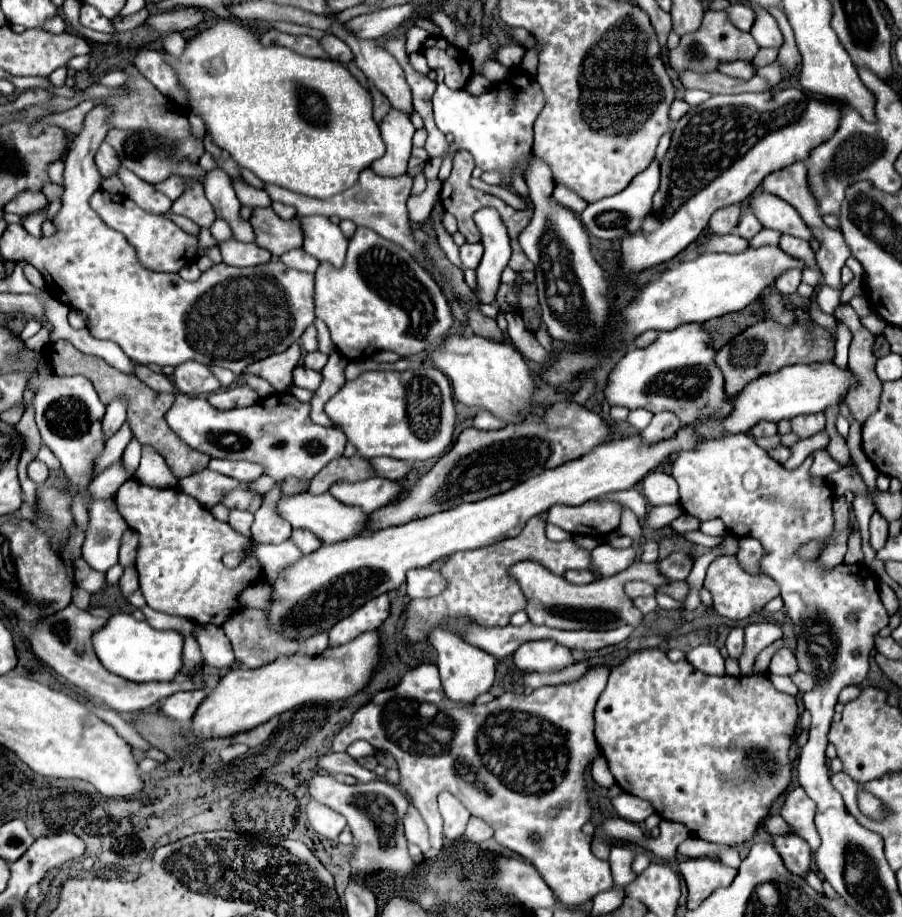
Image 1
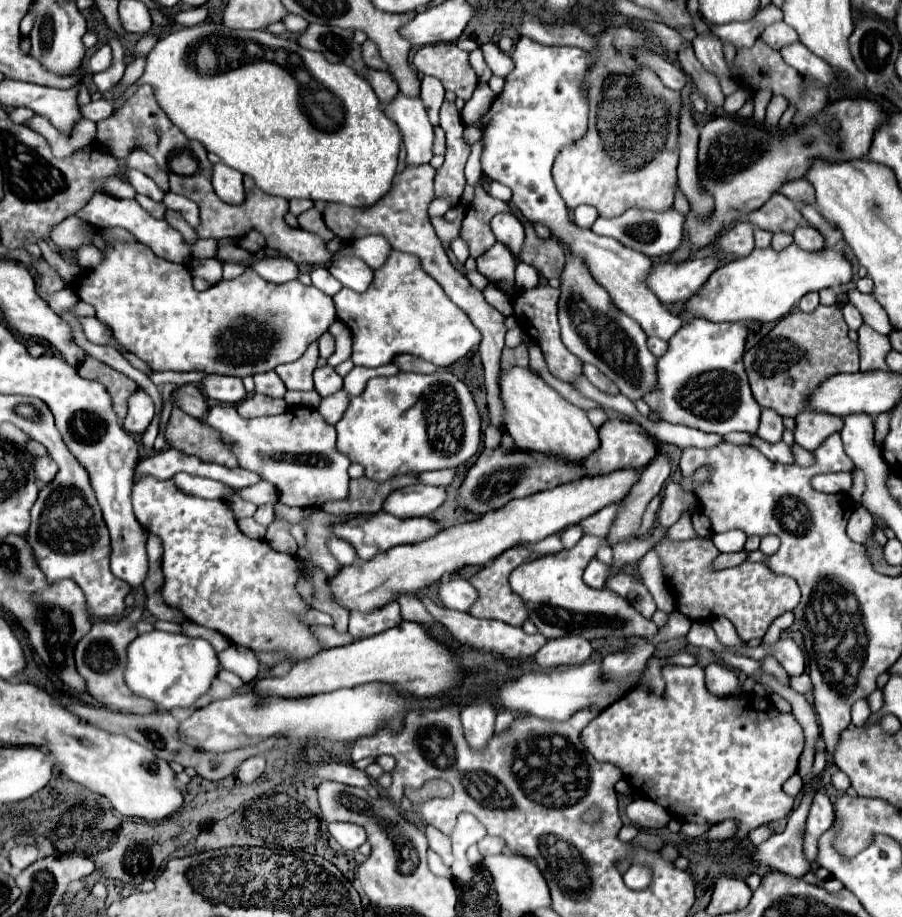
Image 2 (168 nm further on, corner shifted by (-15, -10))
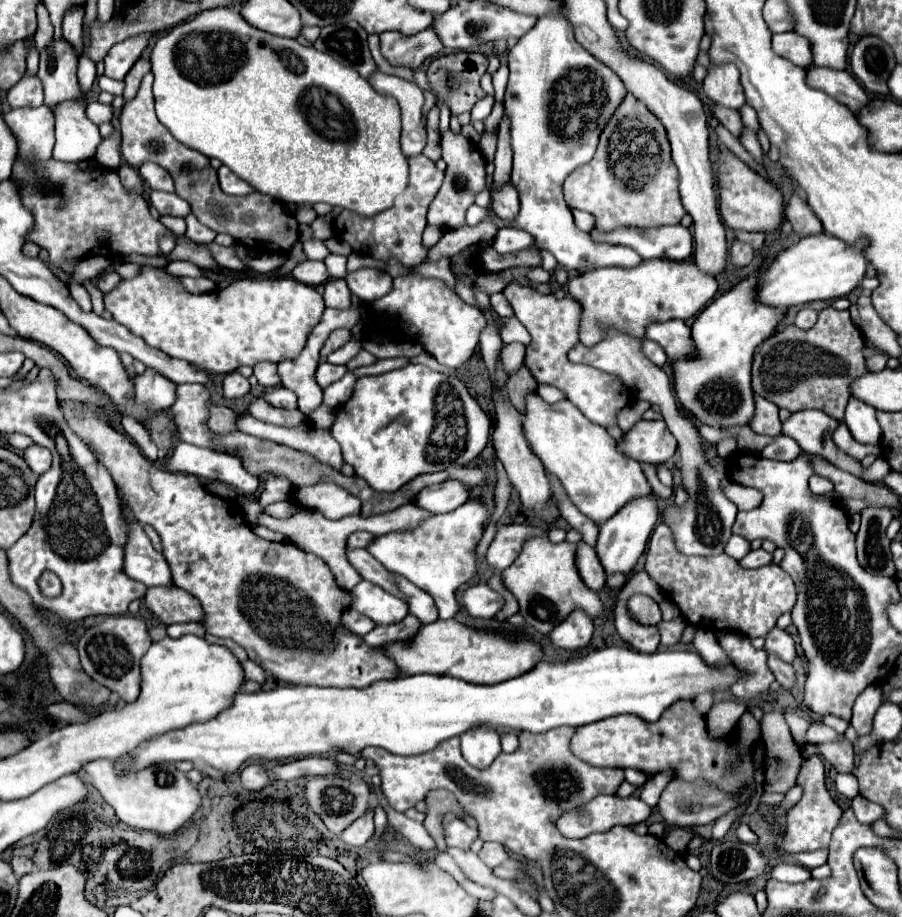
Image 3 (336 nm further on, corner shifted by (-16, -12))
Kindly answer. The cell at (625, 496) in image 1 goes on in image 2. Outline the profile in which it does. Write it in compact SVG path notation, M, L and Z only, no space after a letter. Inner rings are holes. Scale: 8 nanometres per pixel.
M611 504L611 506L605 506L603 510L599 510L597 514L593 514L591 518L587 518L585 522L579 522L579 524L581 524L585 534L605 538L609 534L609 528L613 526L613 522L617 518L617 512L619 512L619 504Z

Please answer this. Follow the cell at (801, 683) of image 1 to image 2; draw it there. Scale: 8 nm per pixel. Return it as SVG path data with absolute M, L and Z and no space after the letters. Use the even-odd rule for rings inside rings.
M801 674L801 676L795 676L791 678L791 688L799 694L805 694L805 692L811 692L813 686L811 686L811 678L809 674Z

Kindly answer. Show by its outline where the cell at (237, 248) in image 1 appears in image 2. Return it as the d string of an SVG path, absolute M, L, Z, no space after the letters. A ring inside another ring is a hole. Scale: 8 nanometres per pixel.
M265 256L261 260L255 260L251 264L251 268L263 278L263 280L269 280L269 282L275 282L275 284L281 284L281 282L289 282L289 280L295 280L299 276L299 268L295 262L287 260L287 258L271 258L271 256Z

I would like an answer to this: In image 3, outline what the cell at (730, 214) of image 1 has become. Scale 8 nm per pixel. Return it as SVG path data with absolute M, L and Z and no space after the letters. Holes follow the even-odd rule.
M736 240L736 242L730 246L730 262L732 262L734 266L742 268L742 266L750 264L752 258L754 258L754 250L752 250L750 244L742 244L742 242Z

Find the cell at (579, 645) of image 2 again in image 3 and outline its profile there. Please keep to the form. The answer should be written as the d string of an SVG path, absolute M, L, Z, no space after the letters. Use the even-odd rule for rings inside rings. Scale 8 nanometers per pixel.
M576 610L570 612L568 618L550 632L550 640L558 648L576 650L576 648L584 648L590 642L592 632L594 632L592 618L586 612Z

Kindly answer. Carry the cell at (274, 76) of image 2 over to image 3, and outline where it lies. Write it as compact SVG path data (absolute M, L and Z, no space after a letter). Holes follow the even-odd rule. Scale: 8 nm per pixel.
M212 8L212 10L202 10L202 12L196 14L194 18L180 22L180 24L174 26L166 36L158 38L156 44L154 44L154 48L152 48L150 62L152 62L152 72L154 72L154 78L156 78L156 80L154 80L156 114L158 114L158 120L170 130L170 134L172 134L176 140L180 140L182 144L190 146L192 150L200 150L200 152L202 152L204 156L208 156L208 158L218 158L218 160L220 160L224 166L228 166L234 174L238 174L242 180L250 182L258 192L272 196L274 200L280 200L280 202L296 202L296 204L316 204L316 202L326 202L326 204L330 204L330 206L338 206L338 208L344 208L344 210L352 210L352 212L356 212L356 214L368 218L368 216L376 216L376 214L382 212L382 210L388 210L388 208L394 204L394 200L396 200L396 198L404 192L404 188L408 186L408 160L406 160L406 156L404 156L402 150L400 150L400 106L396 104L396 100L394 100L392 96L386 96L386 94L376 92L376 90L368 84L368 80L362 78L354 68L348 68L348 66L340 64L340 62L334 60L330 54L318 52L314 46L302 46L302 44L298 44L298 42L292 40L292 38L274 36L274 34L262 32L262 30L258 30L258 28L254 28L254 26L248 26L248 22L246 22L238 12L234 12L234 10L228 10L228 8Z

